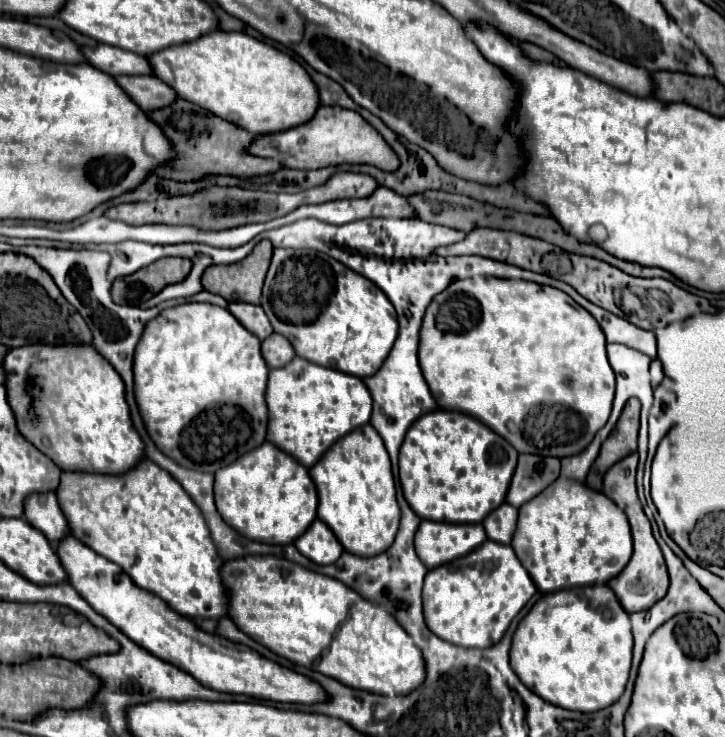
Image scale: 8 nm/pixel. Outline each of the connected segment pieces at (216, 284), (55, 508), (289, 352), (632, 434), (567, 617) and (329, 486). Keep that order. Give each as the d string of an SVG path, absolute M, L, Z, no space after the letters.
M260 240L256 244L256 248L244 260L240 260L232 266L210 266L210 268L206 268L204 276L202 276L202 288L212 292L212 294L220 294L228 302L240 300L240 302L258 304L260 294L262 294L264 276L266 276L268 266L270 266L270 258L272 258L272 242L270 240Z
M40 492L40 496L28 496L28 504L24 504L24 518L36 530L44 532L44 536L52 544L56 544L70 530L54 492Z
M272 334L262 342L262 356L270 368L282 368L294 358L294 348L284 336Z
M630 398L620 414L620 420L616 422L616 428L604 440L600 454L586 476L586 484L590 488L602 490L602 478L604 478L606 470L616 460L628 456L630 452L636 452L638 426L640 426L640 402L636 398Z
M604 584L544 594L520 620L510 648L510 664L522 684L542 700L578 712L596 712L614 704L628 682L630 662L628 612Z
M370 424L336 440L336 444L332 444L332 448L310 468L310 476L316 484L318 498L322 496L318 502L318 518L336 532L344 550L356 556L376 556L390 548L398 530L400 508L388 452L380 434Z

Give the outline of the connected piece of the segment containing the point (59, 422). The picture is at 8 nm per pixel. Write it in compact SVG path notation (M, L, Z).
M28 344L24 348L12 348L4 356L6 392L8 404L14 412L20 434L32 442L40 452L54 460L62 470L122 474L134 468L144 458L144 444L136 434L128 404L124 398L124 382L120 374L100 356L90 344Z

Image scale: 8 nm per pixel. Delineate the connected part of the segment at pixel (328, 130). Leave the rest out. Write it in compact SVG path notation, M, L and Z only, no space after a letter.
M320 106L314 120L302 126L278 134L258 136L258 140L250 146L250 154L276 158L286 168L300 170L318 170L338 164L370 164L384 172L394 172L394 168L400 166L396 152L388 148L388 142L376 132L376 128L372 128L372 124L368 124L358 112L340 106Z

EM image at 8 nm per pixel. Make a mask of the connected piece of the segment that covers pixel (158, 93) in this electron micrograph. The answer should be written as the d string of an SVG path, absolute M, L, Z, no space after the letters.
M116 76L116 82L144 112L166 108L178 98L178 94L156 76Z

